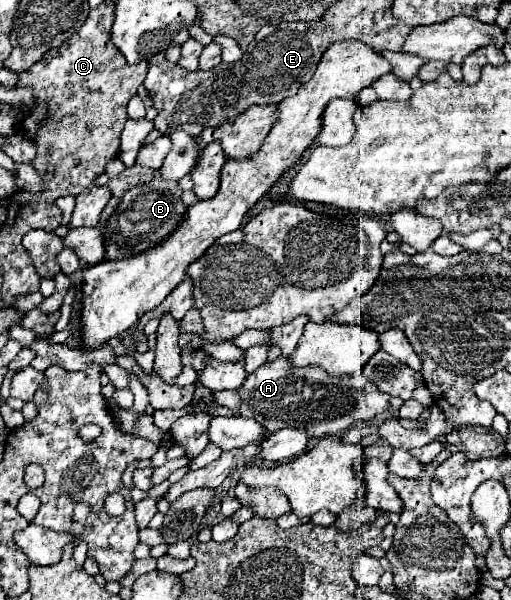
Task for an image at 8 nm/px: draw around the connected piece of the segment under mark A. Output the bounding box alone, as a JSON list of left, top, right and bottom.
[239,357,389,439]

